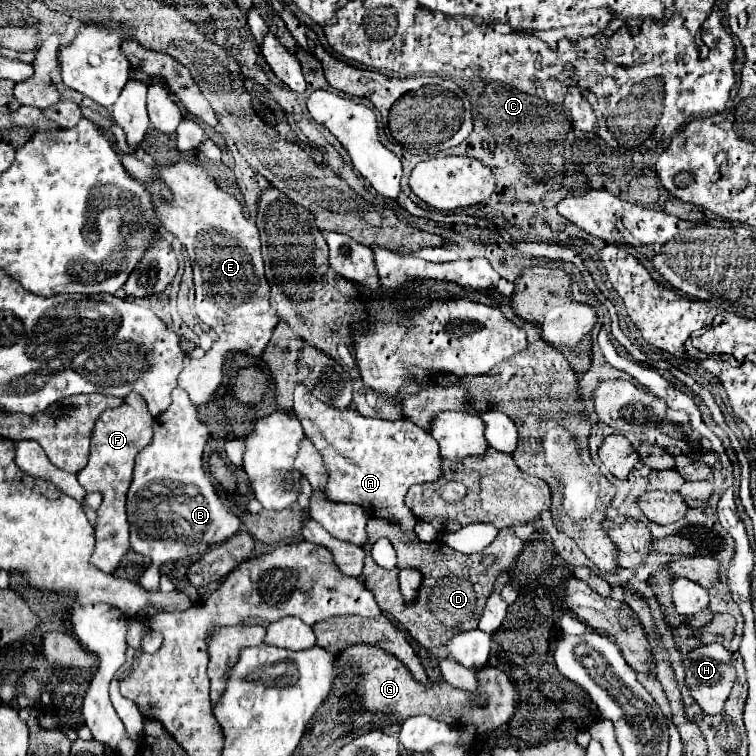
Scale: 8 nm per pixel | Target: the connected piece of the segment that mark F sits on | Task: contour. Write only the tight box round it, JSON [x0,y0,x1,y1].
[78,392,154,574]

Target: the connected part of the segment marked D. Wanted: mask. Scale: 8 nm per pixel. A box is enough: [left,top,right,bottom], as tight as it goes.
[362,518,524,650]

